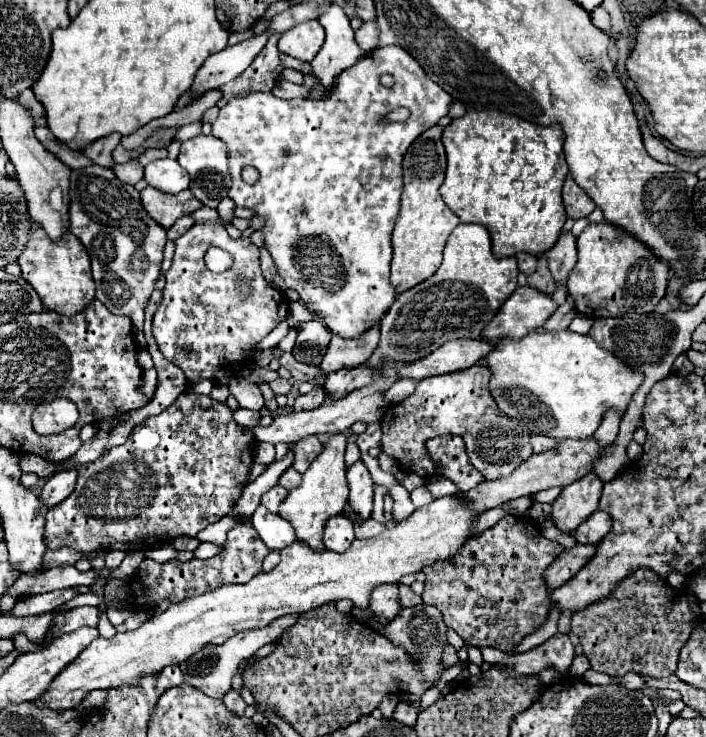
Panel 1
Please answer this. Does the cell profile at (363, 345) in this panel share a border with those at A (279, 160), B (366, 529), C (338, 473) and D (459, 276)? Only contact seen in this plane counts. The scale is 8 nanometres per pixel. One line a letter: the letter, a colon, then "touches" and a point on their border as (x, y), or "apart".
A: touches (358, 334)
B: apart
C: apart
D: touches (378, 341)

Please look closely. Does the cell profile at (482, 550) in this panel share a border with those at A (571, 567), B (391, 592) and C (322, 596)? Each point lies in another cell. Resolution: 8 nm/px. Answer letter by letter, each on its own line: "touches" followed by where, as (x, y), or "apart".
A: touches (546, 569)
B: apart
C: touches (450, 558)

